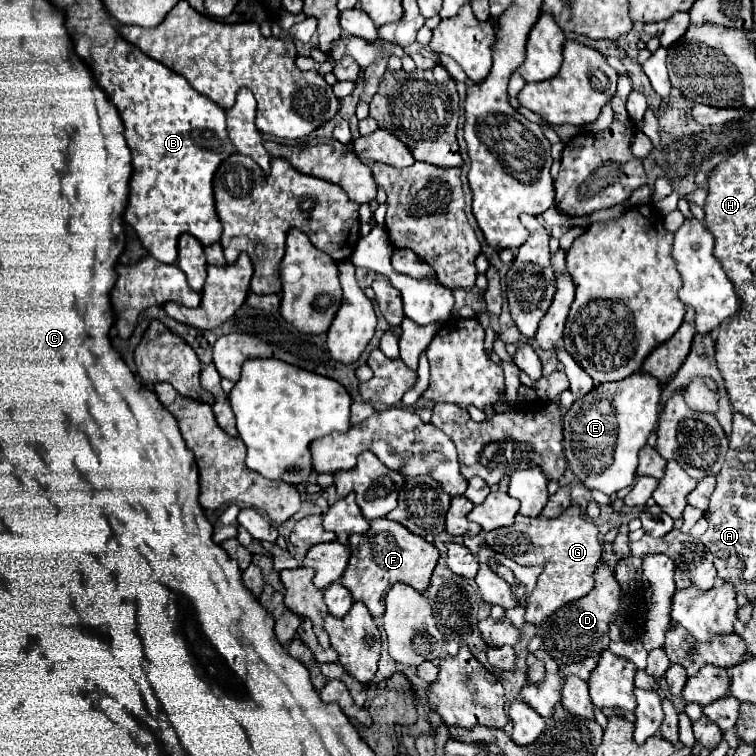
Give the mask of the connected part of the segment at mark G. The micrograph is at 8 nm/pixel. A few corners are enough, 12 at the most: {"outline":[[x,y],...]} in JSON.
{"outline":[[577,506],[485,534],[543,572],[525,620],[543,622],[593,588],[603,546]]}

